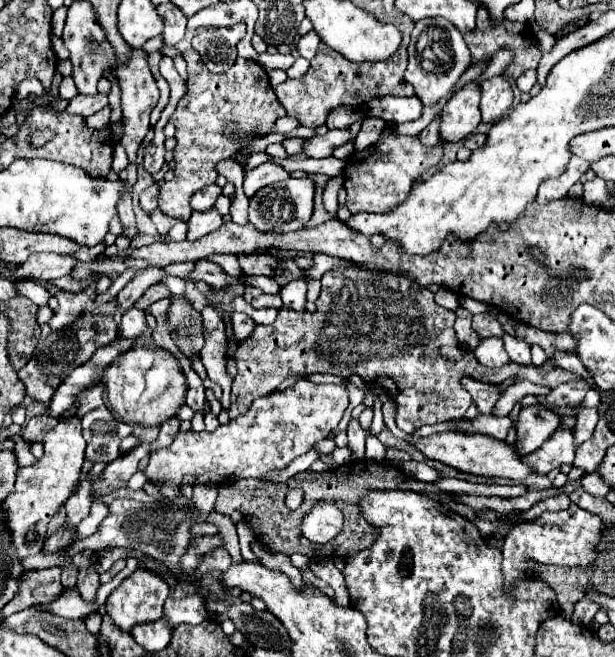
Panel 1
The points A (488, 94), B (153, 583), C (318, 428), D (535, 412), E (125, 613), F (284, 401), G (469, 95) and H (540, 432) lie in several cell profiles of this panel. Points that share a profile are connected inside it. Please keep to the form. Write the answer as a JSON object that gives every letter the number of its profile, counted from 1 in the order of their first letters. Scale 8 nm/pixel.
{"A":1,"B":2,"C":3,"D":4,"E":2,"F":3,"G":5,"H":4}

